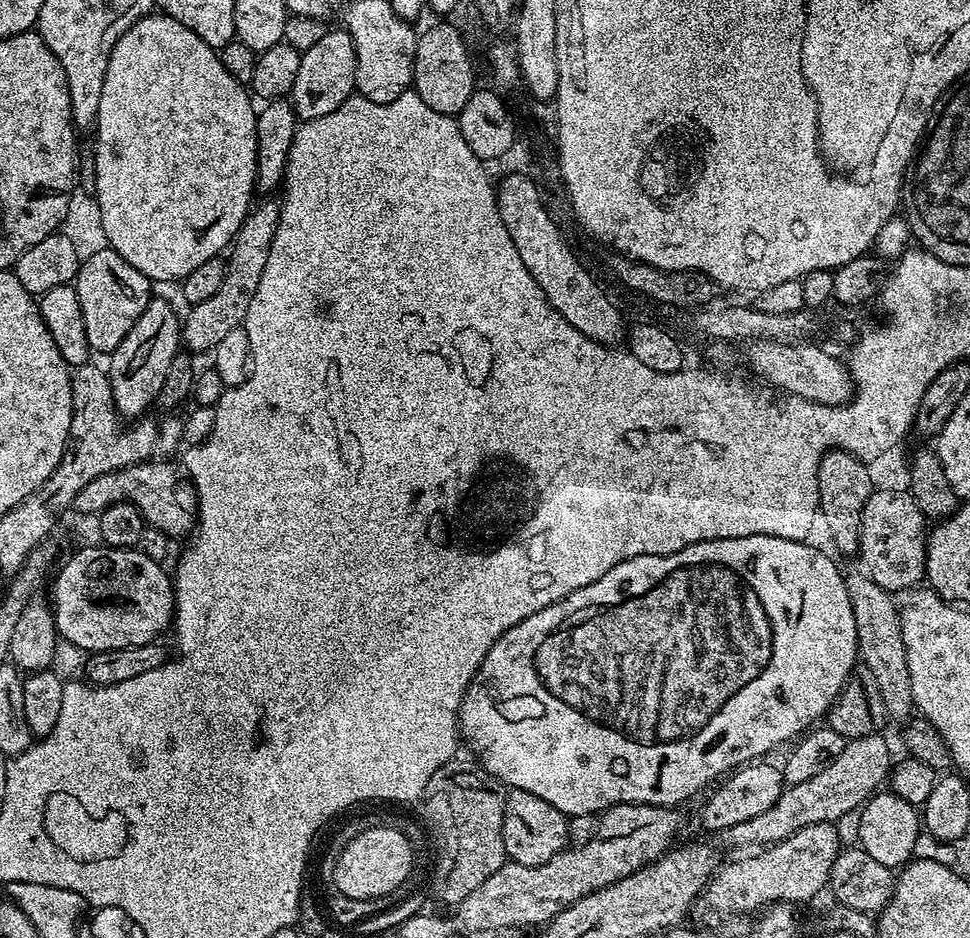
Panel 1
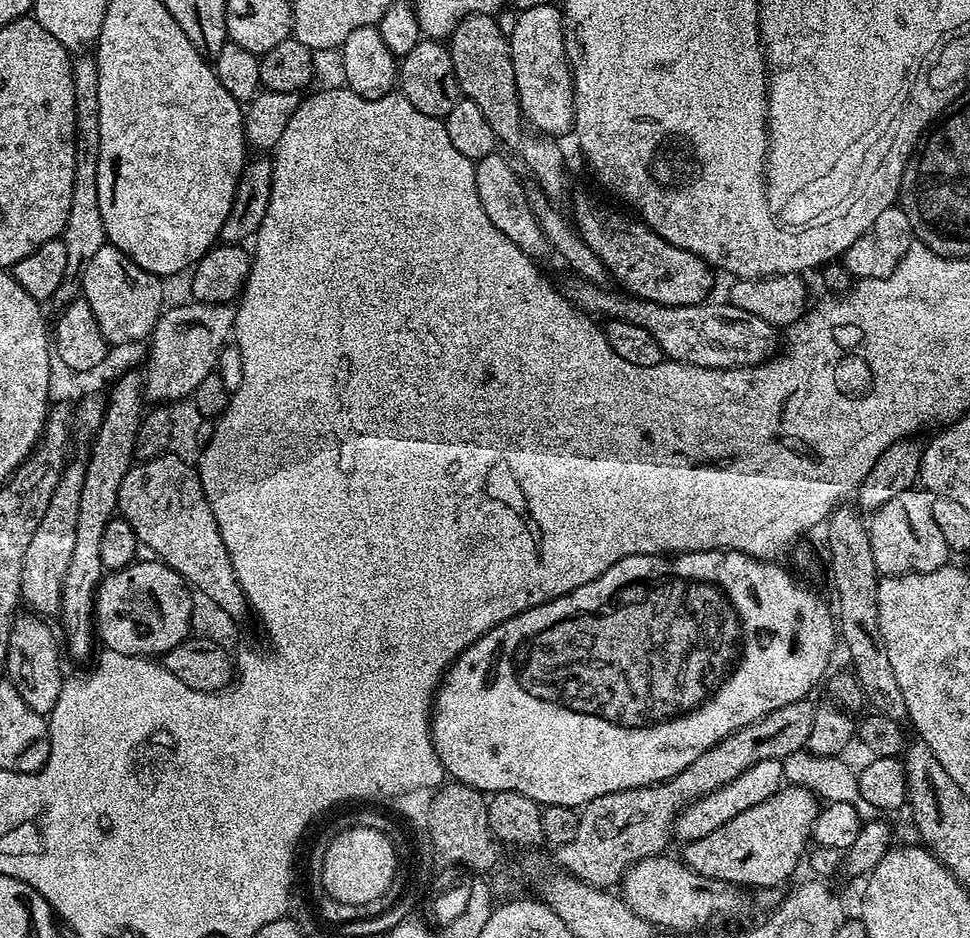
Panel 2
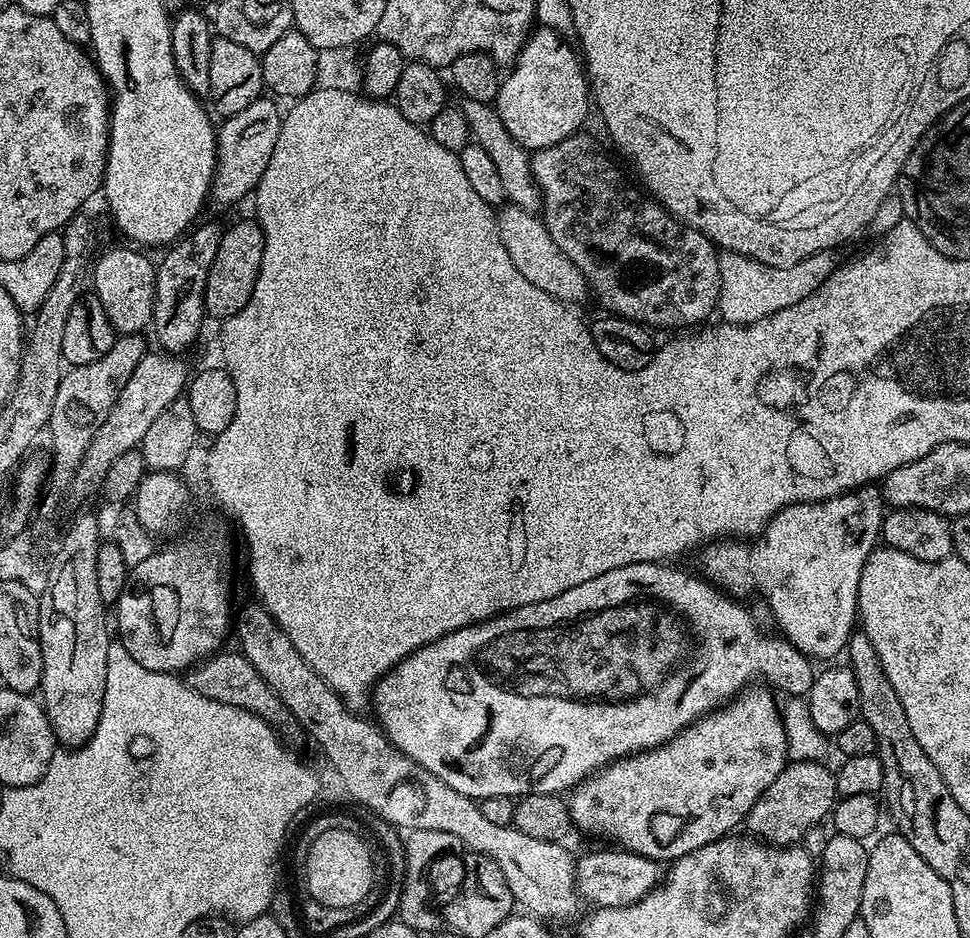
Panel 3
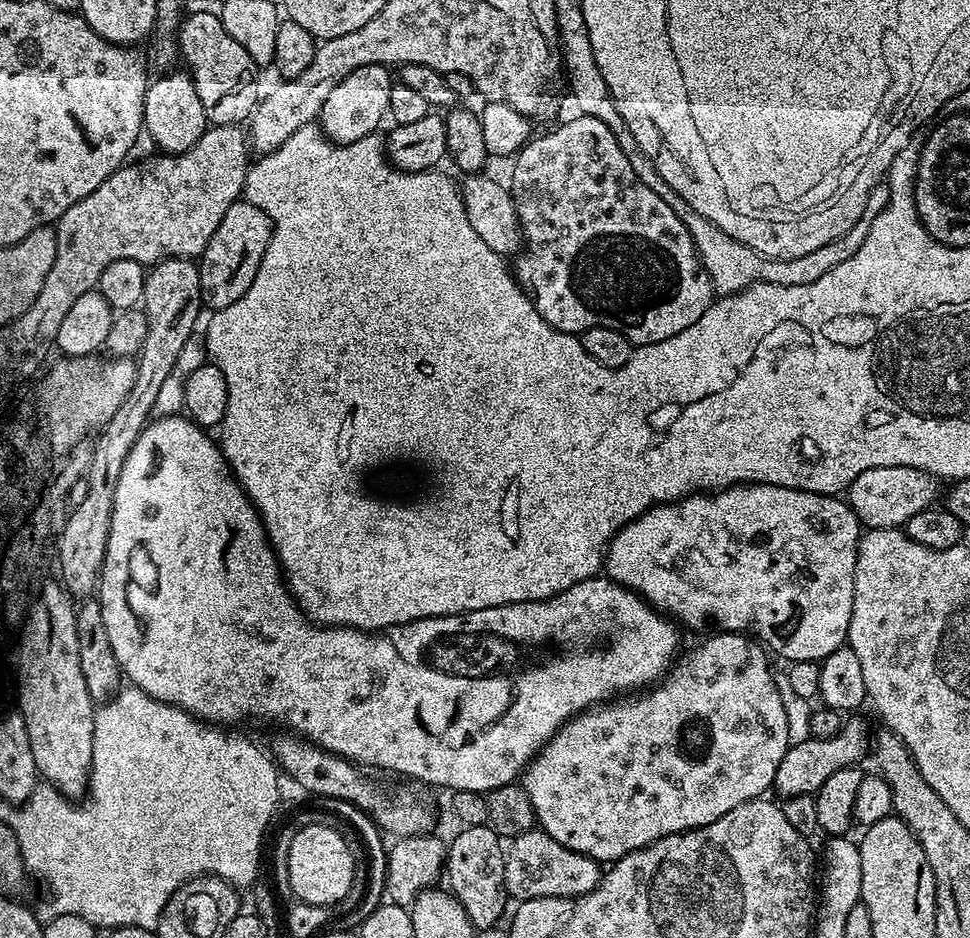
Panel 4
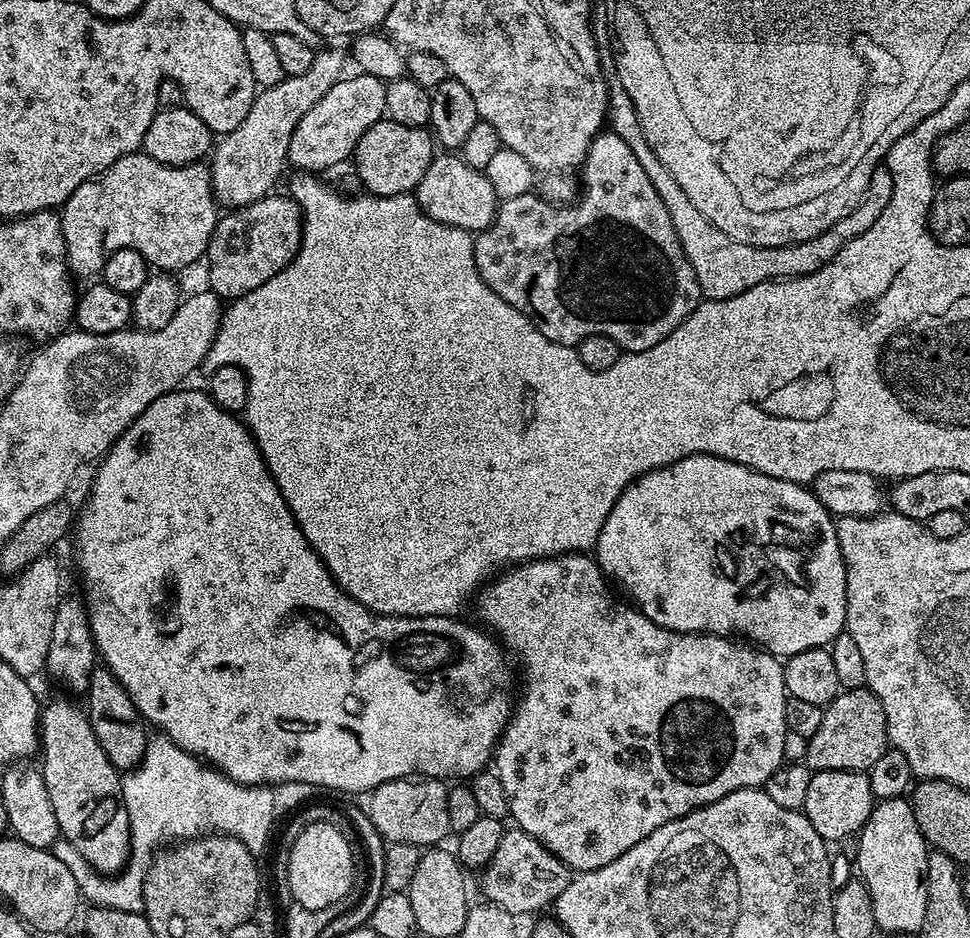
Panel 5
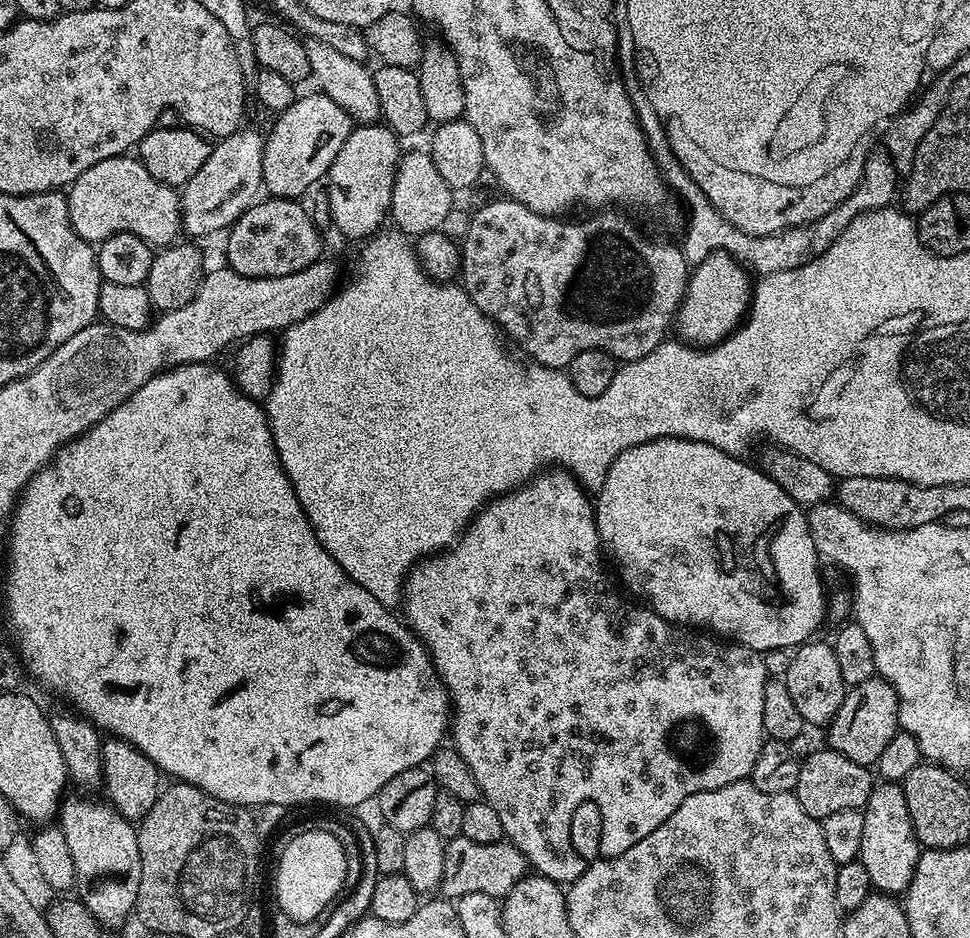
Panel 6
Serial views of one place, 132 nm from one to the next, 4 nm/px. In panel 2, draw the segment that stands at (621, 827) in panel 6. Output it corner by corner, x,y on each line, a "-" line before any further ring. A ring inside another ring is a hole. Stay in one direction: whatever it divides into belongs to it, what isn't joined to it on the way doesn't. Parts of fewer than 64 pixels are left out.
762,761
750,766
748,770
739,774
728,785
724,785
720,789
706,794
700,800
681,808
674,823
675,839
687,842
706,838
706,834
718,830
718,826
726,826
726,822
730,822
730,818
742,814
742,810
750,810
750,806
758,806
758,802
766,802
766,798
773,796
784,783
781,761

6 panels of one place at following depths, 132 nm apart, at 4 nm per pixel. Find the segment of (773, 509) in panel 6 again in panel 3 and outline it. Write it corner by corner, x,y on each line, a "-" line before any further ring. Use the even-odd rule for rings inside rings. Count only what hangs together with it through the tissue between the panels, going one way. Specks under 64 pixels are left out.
865,486
855,490
849,490
840,493
839,496
831,496
828,500
817,500
815,502
801,502
799,504
787,504
781,512
775,512
771,520
764,527
764,531
759,536
751,541
752,549
743,548
743,543
737,542
732,538
721,538
713,543
705,544
700,556
700,568
705,580
716,585
717,588
724,589
729,596
733,598
745,598
751,592
761,592
764,595
764,600
768,603
768,608
772,611
772,616
776,619
776,624
779,631
782,633
785,640
788,640
799,650
802,655
811,658
813,661
828,662
831,656
836,656
845,651
848,647
848,639
852,637
854,625
858,620
858,582
862,578
862,566
866,566
866,558
870,558
870,554
877,548
878,541
882,536
884,527
884,517
886,515
886,505
882,499
882,492
879,487

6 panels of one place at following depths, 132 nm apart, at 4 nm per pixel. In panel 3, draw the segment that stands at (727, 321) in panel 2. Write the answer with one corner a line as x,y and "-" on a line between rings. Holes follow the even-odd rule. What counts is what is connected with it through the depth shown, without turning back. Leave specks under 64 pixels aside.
508,204
499,209
498,223
500,239
504,241
506,254
510,254
510,259
522,274
522,278
534,282
538,290
546,290
546,294
569,306
580,306
576,304
589,299
587,278
582,274
582,270
578,270
578,266
574,266
574,262
570,262
570,258
560,249
558,242
550,238
550,230
546,230
543,219
537,213
522,210
516,204

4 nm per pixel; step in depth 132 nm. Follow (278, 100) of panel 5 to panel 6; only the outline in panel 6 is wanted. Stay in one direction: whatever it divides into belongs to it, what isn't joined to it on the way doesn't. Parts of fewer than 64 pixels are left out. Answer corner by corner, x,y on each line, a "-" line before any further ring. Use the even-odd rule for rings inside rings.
241,126
234,134
217,139
212,144
212,153
202,162
202,167
198,169
198,174
190,178
190,182
182,185
180,192
180,223
185,233
192,236
212,236
215,232
223,233
236,223
237,218
257,203
262,192
264,179
262,178
262,154
264,153
263,131
256,128

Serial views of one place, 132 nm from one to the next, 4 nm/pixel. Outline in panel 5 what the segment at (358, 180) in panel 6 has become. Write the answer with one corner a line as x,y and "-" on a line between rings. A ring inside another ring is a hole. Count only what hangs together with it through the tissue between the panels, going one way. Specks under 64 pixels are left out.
385,118
374,122
374,126
362,134
354,153
356,176
364,183
365,193
373,196
406,196
415,193
433,155
434,140
427,127
411,128

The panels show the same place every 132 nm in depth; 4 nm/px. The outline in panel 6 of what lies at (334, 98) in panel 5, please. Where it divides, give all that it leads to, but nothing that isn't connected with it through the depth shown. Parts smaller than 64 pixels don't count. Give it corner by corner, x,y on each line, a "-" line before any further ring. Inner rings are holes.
319,90
309,96
297,95
296,100
284,112
275,117
272,129
267,129
262,154
263,187
272,198
300,198
307,188
323,181
328,175
342,142
351,134
354,121
334,98

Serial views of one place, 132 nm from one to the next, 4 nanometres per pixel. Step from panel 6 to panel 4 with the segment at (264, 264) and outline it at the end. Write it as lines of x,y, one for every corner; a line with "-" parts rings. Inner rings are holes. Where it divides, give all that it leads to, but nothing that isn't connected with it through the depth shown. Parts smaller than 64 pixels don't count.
241,198
226,210
222,222
218,222
218,230
214,230
214,238
206,246
204,255
199,257
198,265
201,286
210,288
236,288
243,290
251,286
258,274
258,266
268,249
272,237
272,220
258,206

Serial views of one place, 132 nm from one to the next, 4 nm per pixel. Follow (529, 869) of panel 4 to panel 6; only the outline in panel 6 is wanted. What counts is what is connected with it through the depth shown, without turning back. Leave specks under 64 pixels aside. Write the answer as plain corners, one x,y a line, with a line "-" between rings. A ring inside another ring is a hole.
455,836
444,846
444,865
438,892
444,898
459,898
479,892
503,898
510,894
510,890
514,890
518,881
524,879
529,868
524,855
504,840
483,844
470,842
470,838
465,836

